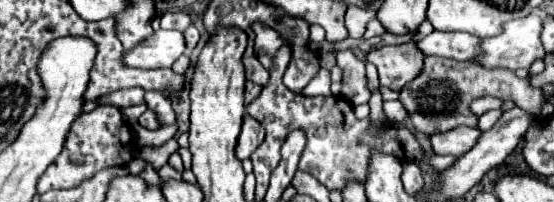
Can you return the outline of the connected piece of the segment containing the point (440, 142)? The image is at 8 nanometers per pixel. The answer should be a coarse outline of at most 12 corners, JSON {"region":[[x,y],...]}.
{"region":[[478,126],[432,136],[436,154],[462,156],[482,136]]}

